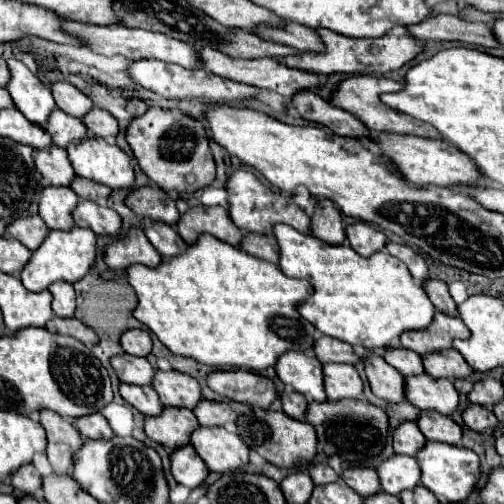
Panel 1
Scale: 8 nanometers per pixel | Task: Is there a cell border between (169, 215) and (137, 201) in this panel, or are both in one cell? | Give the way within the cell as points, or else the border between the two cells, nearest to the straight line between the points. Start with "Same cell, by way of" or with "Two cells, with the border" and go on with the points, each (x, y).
Same cell, by way of (151, 211)

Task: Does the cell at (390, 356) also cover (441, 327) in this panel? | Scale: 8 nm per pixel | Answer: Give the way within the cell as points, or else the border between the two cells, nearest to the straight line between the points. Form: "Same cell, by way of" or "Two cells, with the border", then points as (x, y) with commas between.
Two cells, with the border (397, 343), (401, 345), (401, 347), (404, 347), (405, 349), (411, 351), (411, 353), (419, 354), (423, 359)

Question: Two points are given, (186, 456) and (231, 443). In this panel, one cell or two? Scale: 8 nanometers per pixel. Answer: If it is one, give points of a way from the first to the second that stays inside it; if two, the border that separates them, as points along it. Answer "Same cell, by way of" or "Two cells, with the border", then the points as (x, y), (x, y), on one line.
Two cells, with the border (190, 444), (211, 471)

